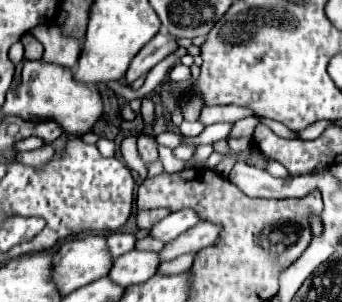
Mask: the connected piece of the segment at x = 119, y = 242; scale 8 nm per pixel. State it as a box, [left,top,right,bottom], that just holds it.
[107,233,135,261]

